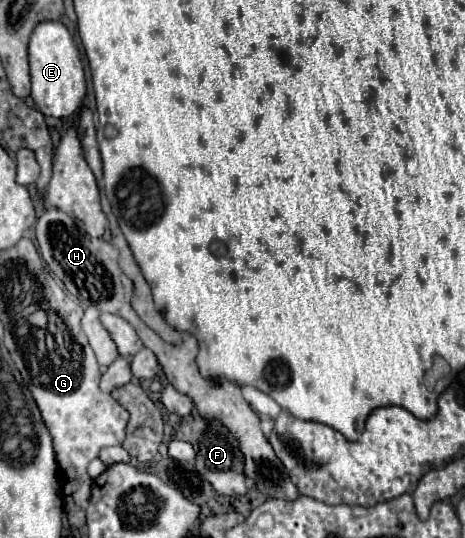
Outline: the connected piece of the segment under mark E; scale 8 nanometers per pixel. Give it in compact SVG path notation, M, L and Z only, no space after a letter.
M43 21L31 33L29 41L29 67L31 67L31 99L35 109L51 117L69 117L75 113L87 93L87 81L79 49L72 35L59 21Z

